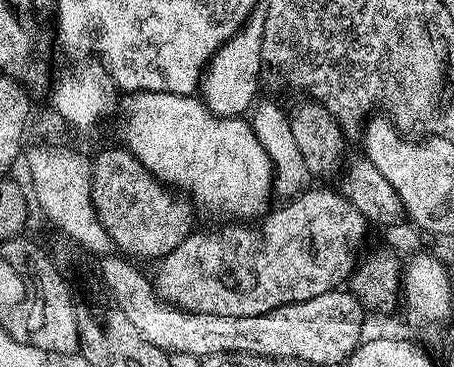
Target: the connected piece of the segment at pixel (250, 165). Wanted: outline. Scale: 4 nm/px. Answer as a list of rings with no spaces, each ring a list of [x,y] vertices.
[[[167,94],[163,98],[139,95],[139,102],[127,103],[131,110],[121,110],[123,142],[131,149],[133,157],[131,154],[130,157],[140,167],[143,165],[152,179],[167,182],[163,184],[182,192],[196,207],[199,205],[211,214],[220,214],[223,220],[258,219],[268,213],[267,201],[273,198],[271,160],[248,121],[242,117],[216,117],[198,97],[182,94]]]

